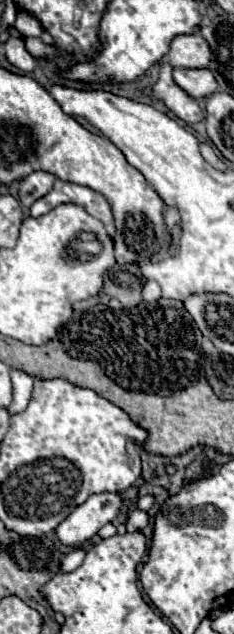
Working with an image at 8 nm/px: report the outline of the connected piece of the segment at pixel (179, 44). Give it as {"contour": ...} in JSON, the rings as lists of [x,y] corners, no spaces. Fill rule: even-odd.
{"contour":[[[177,35],[171,41],[171,49],[167,53],[167,61],[173,67],[199,69],[207,67],[211,59],[211,49],[201,35]]]}

